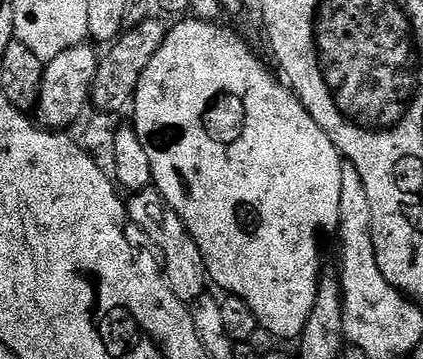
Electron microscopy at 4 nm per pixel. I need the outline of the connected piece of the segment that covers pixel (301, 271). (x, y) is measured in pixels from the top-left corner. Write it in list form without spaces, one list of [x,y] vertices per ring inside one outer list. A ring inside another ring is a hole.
[[[188,18],[170,27],[165,33],[163,46],[155,53],[155,58],[147,62],[147,70],[143,70],[143,78],[139,78],[137,92],[133,96],[131,113],[133,127],[137,131],[139,142],[147,150],[147,158],[151,158],[151,174],[156,191],[160,192],[165,203],[172,212],[187,226],[191,238],[205,255],[205,265],[209,271],[209,279],[222,288],[222,293],[243,298],[247,306],[255,314],[258,325],[275,334],[278,341],[296,341],[307,326],[307,318],[311,318],[311,310],[317,301],[317,286],[321,269],[321,232],[338,231],[339,194],[343,190],[343,157],[337,147],[327,138],[323,126],[311,118],[311,114],[301,104],[301,99],[294,94],[288,83],[280,82],[265,69],[265,64],[249,49],[249,44],[237,32],[224,28],[224,23],[213,23],[207,20]]]

